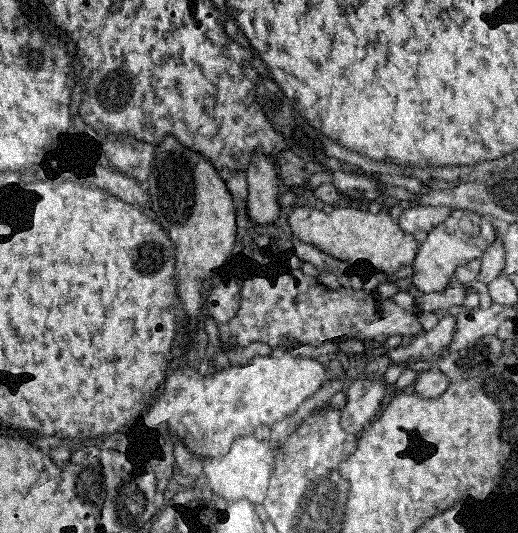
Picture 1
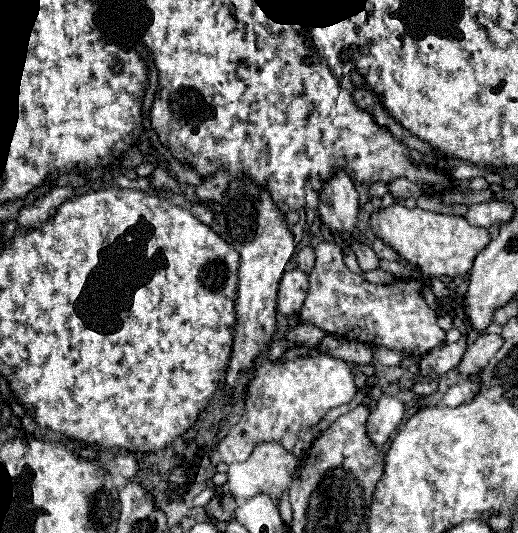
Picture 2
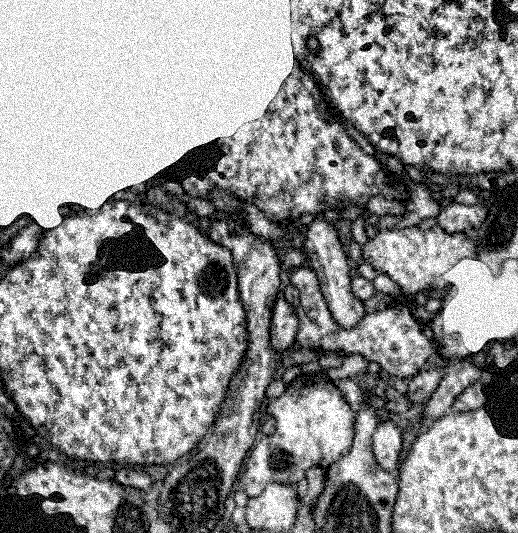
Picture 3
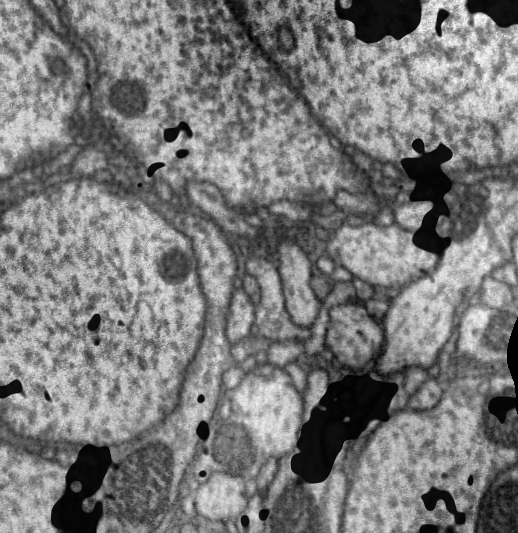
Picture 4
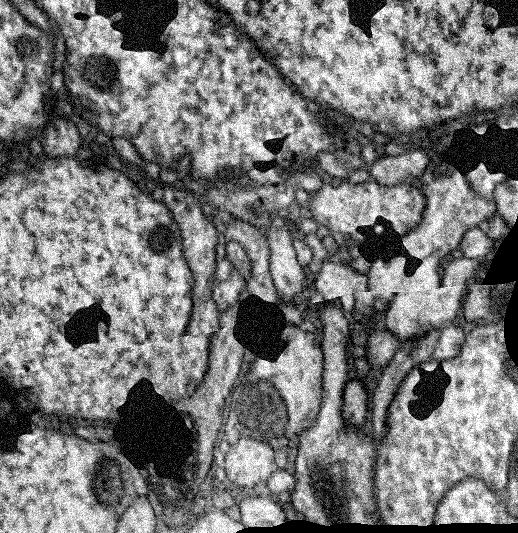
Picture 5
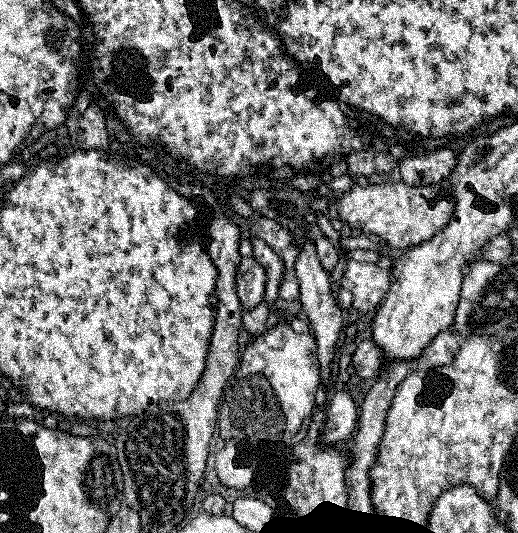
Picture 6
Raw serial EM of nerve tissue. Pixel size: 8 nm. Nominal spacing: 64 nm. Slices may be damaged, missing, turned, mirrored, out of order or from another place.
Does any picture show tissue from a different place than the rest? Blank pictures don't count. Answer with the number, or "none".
none

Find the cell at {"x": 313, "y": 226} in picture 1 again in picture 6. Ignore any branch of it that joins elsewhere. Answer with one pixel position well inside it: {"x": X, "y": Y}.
{"x": 404, "y": 216}

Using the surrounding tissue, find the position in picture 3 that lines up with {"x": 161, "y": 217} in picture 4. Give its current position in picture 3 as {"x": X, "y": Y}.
{"x": 199, "y": 235}

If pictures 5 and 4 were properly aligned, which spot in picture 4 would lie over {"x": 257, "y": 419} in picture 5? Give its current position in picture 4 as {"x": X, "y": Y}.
{"x": 230, "y": 458}

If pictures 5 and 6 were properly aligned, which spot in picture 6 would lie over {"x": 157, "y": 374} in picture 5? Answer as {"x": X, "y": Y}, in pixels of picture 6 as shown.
{"x": 150, "y": 370}

